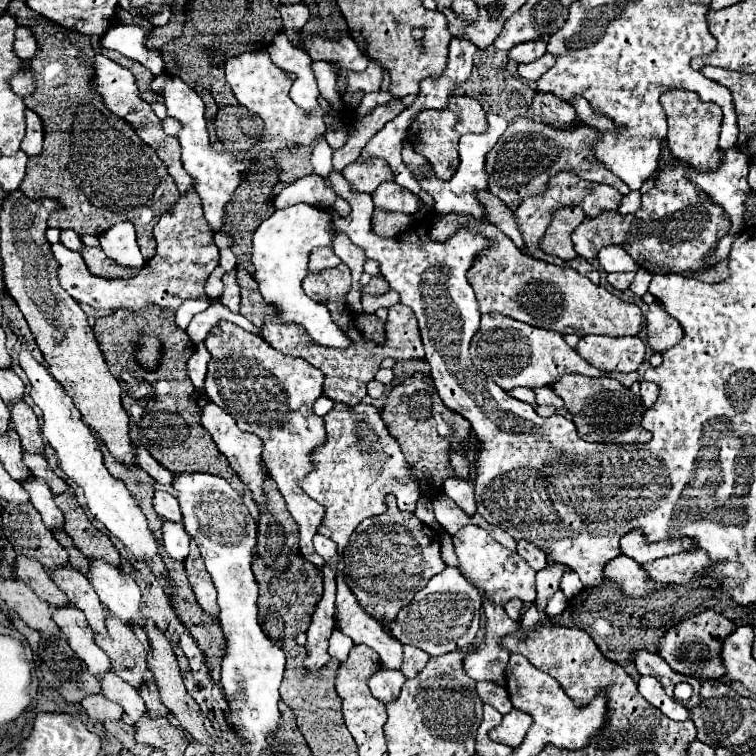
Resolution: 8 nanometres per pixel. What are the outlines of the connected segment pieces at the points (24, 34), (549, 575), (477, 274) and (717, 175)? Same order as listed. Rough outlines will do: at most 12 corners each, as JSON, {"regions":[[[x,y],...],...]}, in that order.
{"regions":[[[25,25],[15,31],[15,53],[23,61],[35,57],[39,45]],[[567,565],[537,571],[537,605],[541,621],[547,601],[559,589]],[[493,245],[467,279],[481,313],[533,327],[623,337],[637,305],[571,267]],[[661,149],[659,169],[685,177],[719,203],[733,223],[743,219],[749,159],[723,151],[717,171],[701,173]]]}

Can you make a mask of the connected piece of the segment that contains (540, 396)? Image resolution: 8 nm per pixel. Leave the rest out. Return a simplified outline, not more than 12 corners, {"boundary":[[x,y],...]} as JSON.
{"boundary":[[537,387],[537,405],[565,409],[565,403],[551,387]]}

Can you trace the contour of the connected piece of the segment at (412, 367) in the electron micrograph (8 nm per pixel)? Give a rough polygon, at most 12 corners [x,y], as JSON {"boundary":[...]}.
{"boundary":[[425,359],[397,361],[393,367],[393,385],[411,377],[413,373],[429,375]]}

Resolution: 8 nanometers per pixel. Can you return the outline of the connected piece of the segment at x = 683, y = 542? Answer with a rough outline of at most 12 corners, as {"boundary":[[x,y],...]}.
{"boundary":[[643,531],[621,537],[621,553],[649,563],[695,547],[691,537],[649,543]]}

